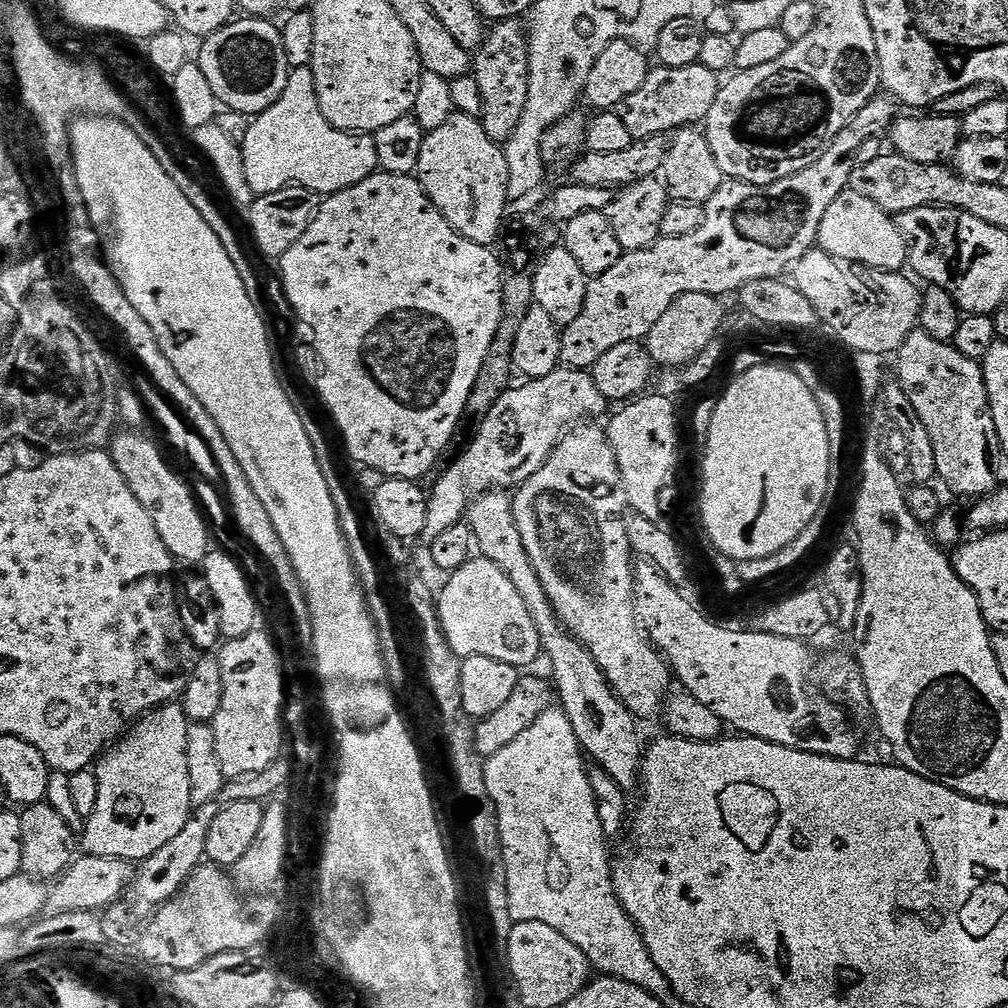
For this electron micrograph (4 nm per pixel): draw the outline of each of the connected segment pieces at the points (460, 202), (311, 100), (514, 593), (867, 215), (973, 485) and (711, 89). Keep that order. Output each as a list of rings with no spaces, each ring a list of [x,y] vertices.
[[[456,112],[446,122],[446,126],[438,126],[438,130],[427,133],[422,142],[422,154],[418,157],[414,176],[423,186],[424,193],[433,206],[444,215],[446,222],[450,222],[455,232],[462,234],[462,238],[475,244],[495,245],[496,235],[504,224],[504,211],[510,207],[508,167],[503,147],[492,141],[477,117]]]
[[[311,67],[289,71],[288,85],[286,90],[282,90],[278,102],[251,121],[243,149],[246,182],[250,182],[250,190],[256,196],[274,194],[289,186],[309,188],[311,192],[321,194],[341,192],[350,186],[358,186],[358,182],[370,178],[380,166],[378,150],[374,150],[374,135],[343,132],[326,122],[318,102],[316,79]]]
[[[473,555],[458,570],[447,577],[444,589],[438,592],[440,625],[446,634],[446,642],[462,658],[481,656],[506,662],[517,670],[524,670],[527,664],[541,659],[542,649],[538,638],[538,626],[522,602],[522,594],[514,582],[490,558]]]
[[[851,190],[838,194],[838,198],[830,202],[830,210],[826,210],[826,218],[822,218],[818,248],[839,260],[881,268],[883,272],[900,272],[908,264],[908,241],[900,233],[895,219],[870,202],[870,198]]]
[[[922,330],[911,332],[904,339],[895,360],[895,375],[901,388],[913,402],[933,442],[937,477],[944,479],[950,491],[960,495],[957,497],[990,496],[1002,484],[996,473],[996,456],[1001,455],[1001,450],[988,405],[983,367],[966,358],[966,354],[958,354],[951,343],[930,338]]]
[[[699,63],[673,68],[656,66],[649,71],[646,82],[642,82],[642,86],[634,90],[634,94],[622,98],[622,102],[618,102],[614,110],[626,130],[630,130],[633,140],[664,136],[679,128],[690,128],[707,120],[710,106],[714,106],[721,87],[721,77]]]

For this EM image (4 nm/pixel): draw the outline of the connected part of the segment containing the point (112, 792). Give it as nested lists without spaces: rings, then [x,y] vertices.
[[[178,702],[164,704],[141,717],[127,735],[97,761],[94,771],[98,782],[98,801],[80,836],[80,848],[85,855],[122,857],[139,862],[156,853],[182,830],[194,807],[188,762],[190,728],[190,721]]]

